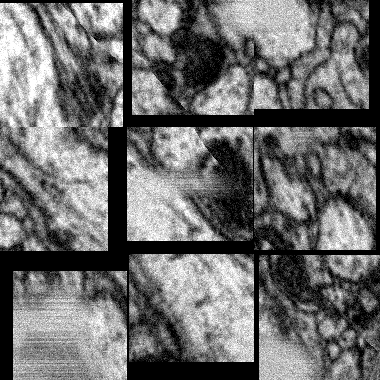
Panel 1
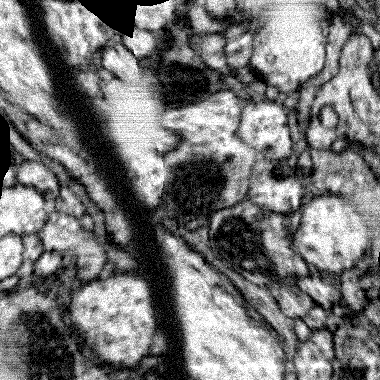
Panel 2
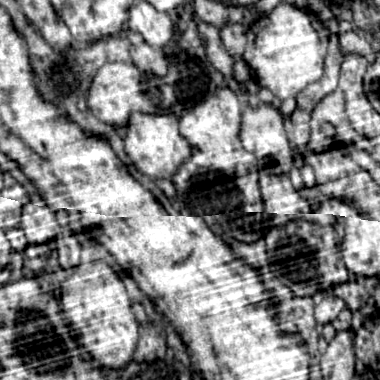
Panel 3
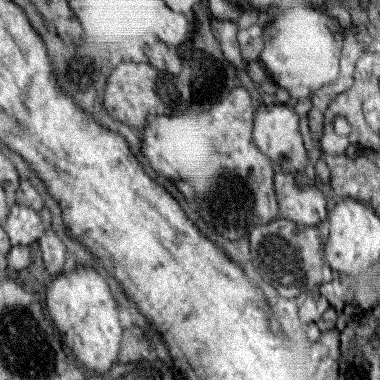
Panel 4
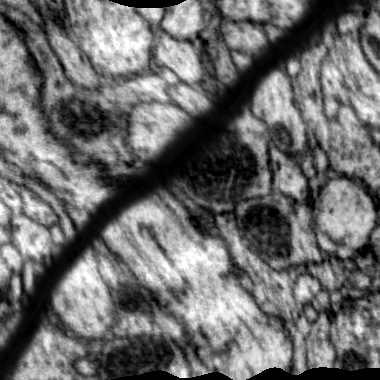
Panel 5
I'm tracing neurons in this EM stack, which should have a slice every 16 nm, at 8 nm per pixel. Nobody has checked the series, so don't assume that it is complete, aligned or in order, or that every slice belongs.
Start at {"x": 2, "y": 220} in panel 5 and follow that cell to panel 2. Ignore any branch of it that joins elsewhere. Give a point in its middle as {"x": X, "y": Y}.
{"x": 17, "y": 210}

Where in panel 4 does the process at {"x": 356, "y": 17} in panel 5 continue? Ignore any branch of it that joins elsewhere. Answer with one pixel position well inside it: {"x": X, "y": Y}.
{"x": 375, "y": 127}

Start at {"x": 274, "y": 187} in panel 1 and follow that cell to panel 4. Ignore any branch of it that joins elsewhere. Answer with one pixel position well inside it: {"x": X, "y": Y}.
{"x": 299, "y": 201}

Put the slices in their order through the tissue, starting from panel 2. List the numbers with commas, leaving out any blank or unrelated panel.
2, 4, 1, 3, 5

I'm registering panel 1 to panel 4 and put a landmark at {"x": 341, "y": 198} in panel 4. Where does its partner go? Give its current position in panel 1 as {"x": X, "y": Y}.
{"x": 331, "y": 195}

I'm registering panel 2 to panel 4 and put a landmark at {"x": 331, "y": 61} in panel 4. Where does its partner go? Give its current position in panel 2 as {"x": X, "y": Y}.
{"x": 318, "y": 50}

